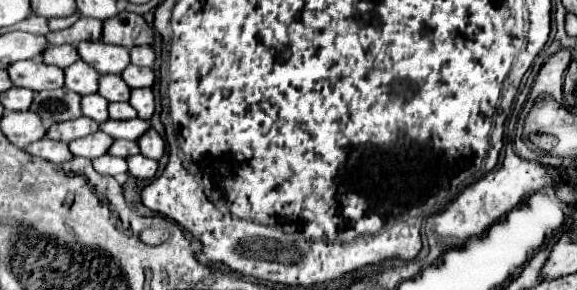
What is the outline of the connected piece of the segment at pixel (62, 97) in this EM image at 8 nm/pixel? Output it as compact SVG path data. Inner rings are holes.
M65 86L51 90L51 92L35 92L33 104L29 110L37 116L41 116L45 126L51 126L53 122L73 120L81 116L81 96L77 92L69 92Z

